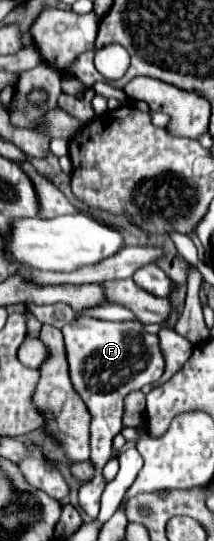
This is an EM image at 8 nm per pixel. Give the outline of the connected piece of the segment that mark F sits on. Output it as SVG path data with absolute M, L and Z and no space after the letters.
M76 318L62 328L66 340L66 358L70 368L70 380L74 390L84 400L90 416L90 460L96 466L92 482L80 486L78 504L86 514L86 520L96 520L100 510L100 496L106 486L102 478L102 466L110 460L112 438L124 428L122 426L122 402L128 392L142 390L144 386L156 384L164 374L164 356L156 334L148 334L140 320L134 322L104 322L96 318Z

